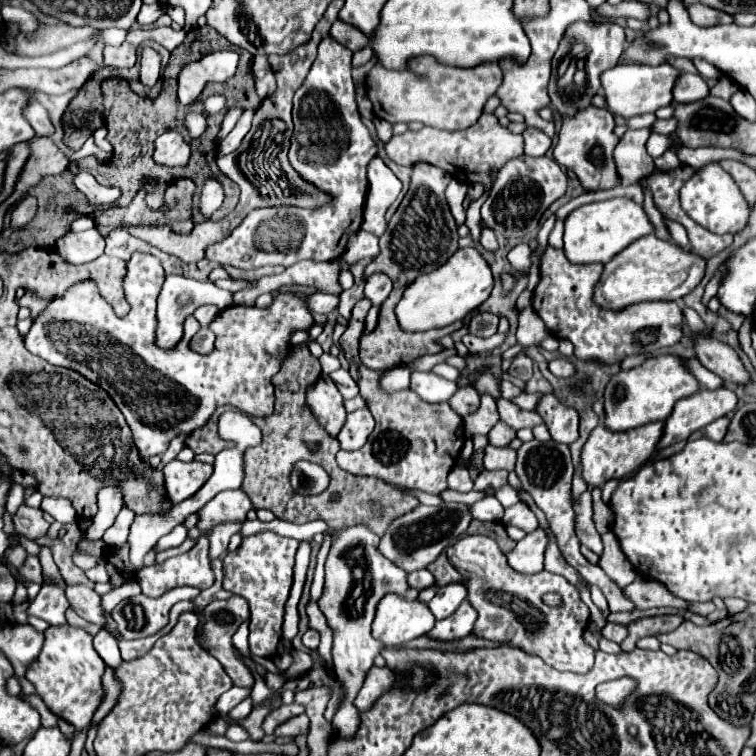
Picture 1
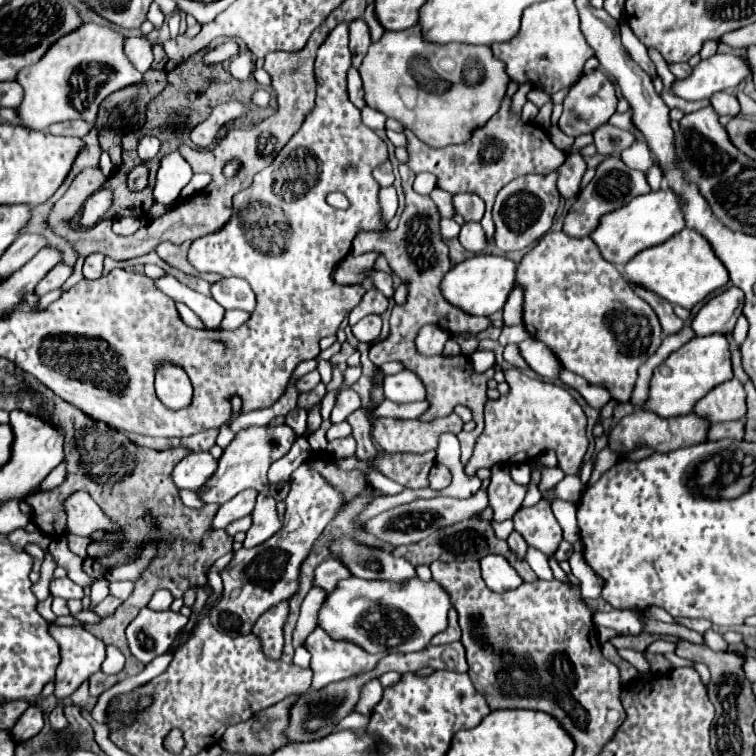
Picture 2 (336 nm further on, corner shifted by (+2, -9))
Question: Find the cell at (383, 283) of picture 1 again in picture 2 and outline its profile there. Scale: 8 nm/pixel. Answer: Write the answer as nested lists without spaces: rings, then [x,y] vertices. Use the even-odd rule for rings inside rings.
[[[366,316],[356,326],[352,326],[352,334],[356,336],[356,340],[364,344],[372,344],[374,340],[378,340],[380,330],[382,330],[380,316]]]

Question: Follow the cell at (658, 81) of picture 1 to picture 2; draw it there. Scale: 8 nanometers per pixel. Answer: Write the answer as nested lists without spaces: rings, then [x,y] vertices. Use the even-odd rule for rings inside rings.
[[[714,54],[708,60],[702,60],[692,76],[686,80],[678,80],[672,92],[684,100],[704,100],[710,94],[728,90],[744,82],[752,74],[746,58],[738,58],[732,54]]]

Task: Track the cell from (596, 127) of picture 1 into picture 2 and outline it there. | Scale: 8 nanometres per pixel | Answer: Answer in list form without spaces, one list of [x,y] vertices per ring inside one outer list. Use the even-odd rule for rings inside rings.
[[[610,156],[610,158],[606,158],[606,160],[596,168],[594,180],[578,194],[574,206],[570,208],[570,212],[568,212],[566,218],[564,218],[564,232],[566,232],[568,236],[574,236],[574,238],[590,236],[592,230],[598,228],[600,218],[602,218],[604,214],[626,206],[632,198],[636,198],[636,196],[640,196],[640,194],[646,194],[648,190],[650,190],[650,186],[648,186],[648,182],[646,182],[646,174],[644,174],[644,172],[632,170],[632,168],[628,168],[620,158]]]

